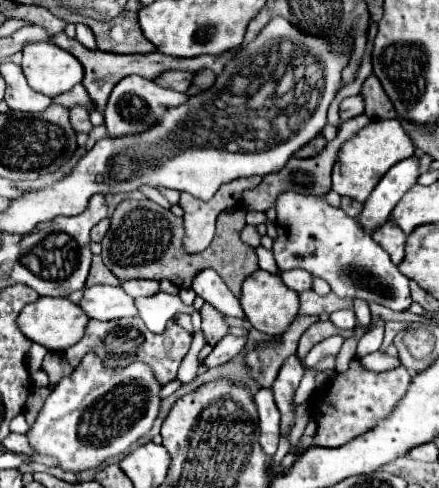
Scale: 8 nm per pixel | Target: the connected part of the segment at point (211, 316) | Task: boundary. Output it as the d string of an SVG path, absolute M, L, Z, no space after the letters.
M204 305L200 309L200 315L202 315L202 331L206 337L206 343L200 351L200 361L202 361L208 355L208 351L212 351L212 347L228 333L228 323L226 323L224 315L220 311L216 311L216 307L212 307L212 305Z

